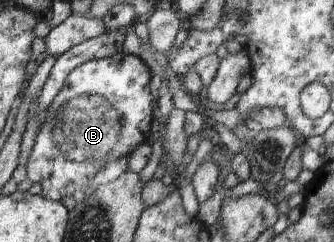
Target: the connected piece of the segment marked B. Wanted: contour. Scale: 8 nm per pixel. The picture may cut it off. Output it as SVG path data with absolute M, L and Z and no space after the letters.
M117 52L111 57L92 59L73 68L65 79L61 91L54 97L45 121L40 125L27 164L27 178L39 183L41 195L53 201L63 197L82 195L87 183L106 163L120 156L128 157L134 149L149 141L153 119L151 96L151 72L147 64L137 56Z

